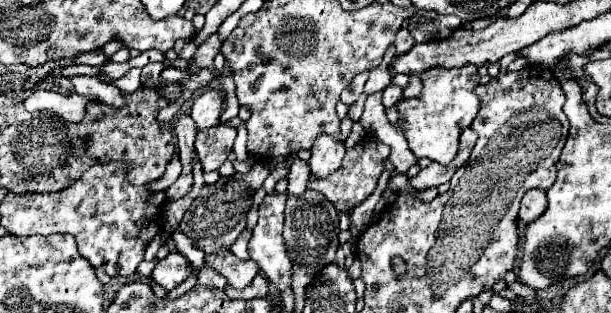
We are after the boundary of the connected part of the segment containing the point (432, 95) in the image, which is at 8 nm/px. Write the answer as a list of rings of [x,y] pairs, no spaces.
[[[466,64],[462,68],[428,68],[426,72],[420,74],[420,78],[422,78],[422,84],[424,84],[420,96],[398,102],[398,112],[406,120],[406,126],[404,128],[406,128],[408,148],[412,150],[412,154],[416,158],[422,158],[424,156],[424,158],[430,158],[430,160],[434,160],[438,164],[448,166],[454,160],[456,152],[458,152],[460,132],[472,124],[472,120],[474,120],[474,116],[478,114],[478,108],[480,108],[480,98],[474,92],[474,88],[480,82],[478,66]]]

